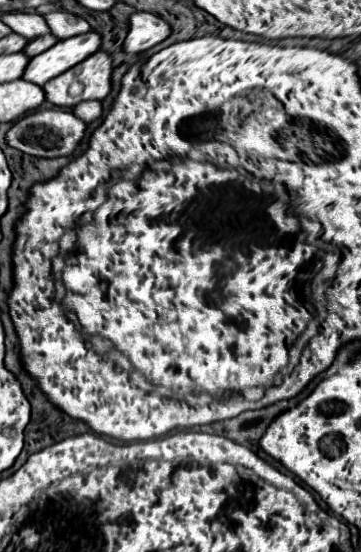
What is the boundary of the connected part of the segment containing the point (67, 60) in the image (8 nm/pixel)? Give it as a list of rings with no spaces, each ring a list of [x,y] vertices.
[[[96,31],[62,39],[54,47],[50,47],[50,51],[42,51],[42,55],[34,55],[26,65],[22,79],[34,85],[44,85],[62,71],[84,61],[88,55],[96,53],[98,49],[100,49],[100,35]]]

